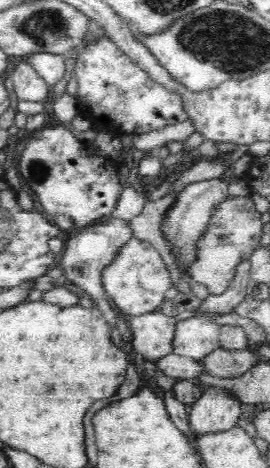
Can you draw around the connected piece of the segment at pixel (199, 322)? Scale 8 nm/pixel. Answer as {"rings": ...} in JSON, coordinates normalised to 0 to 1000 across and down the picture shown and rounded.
{"rings":[[[756,677],[656,684],[637,726],[637,752],[733,771],[811,737],[800,688]]]}

